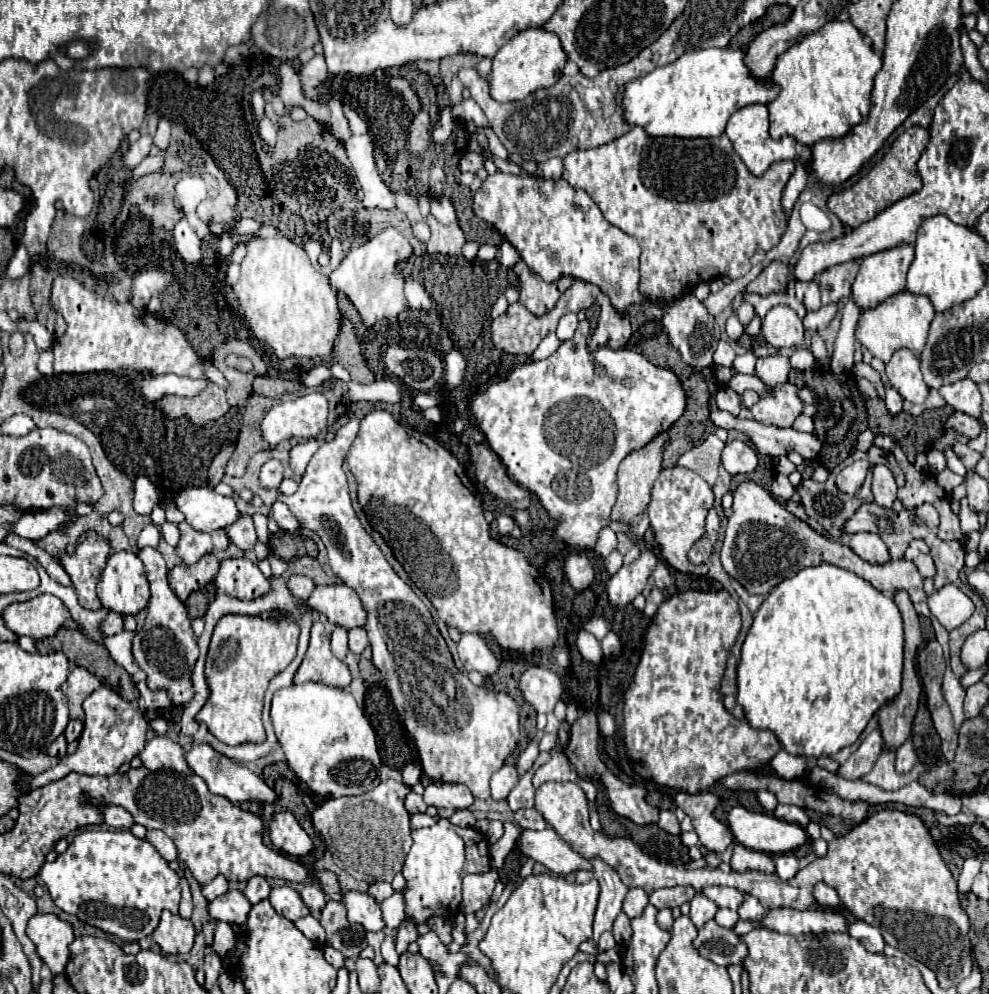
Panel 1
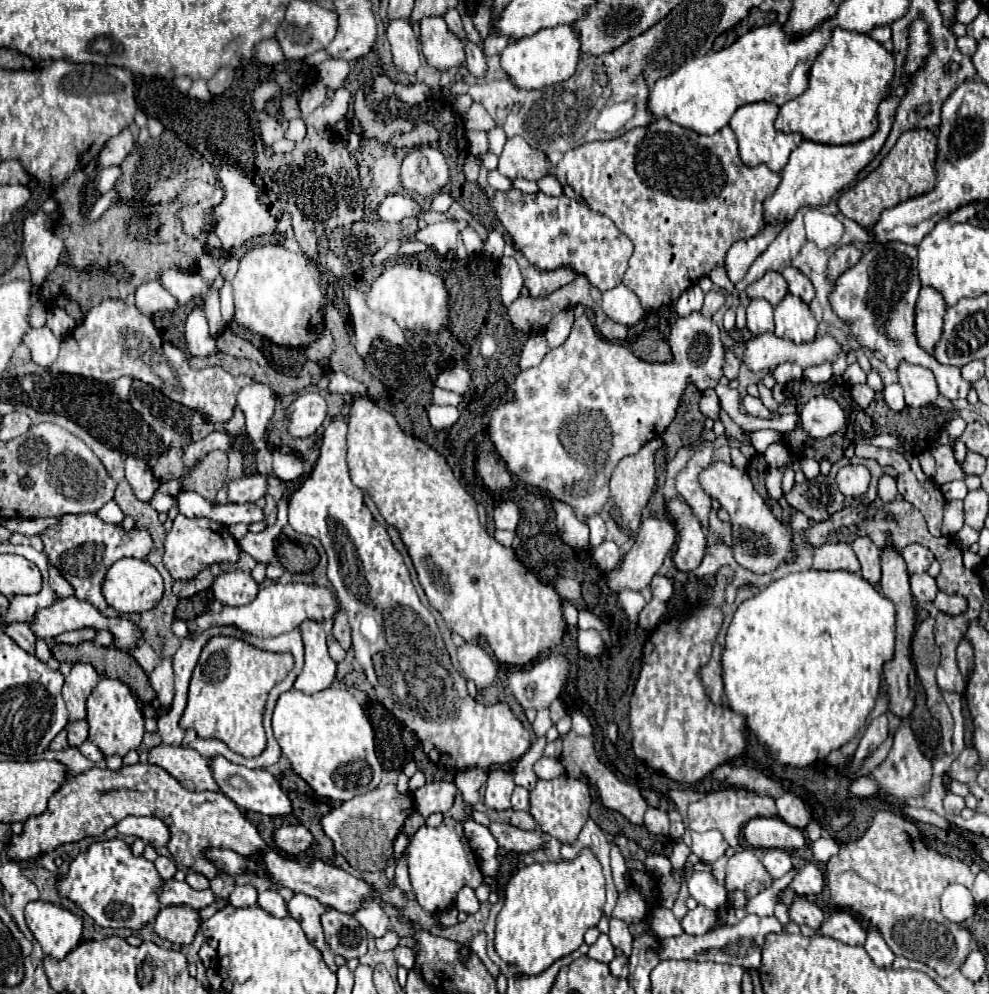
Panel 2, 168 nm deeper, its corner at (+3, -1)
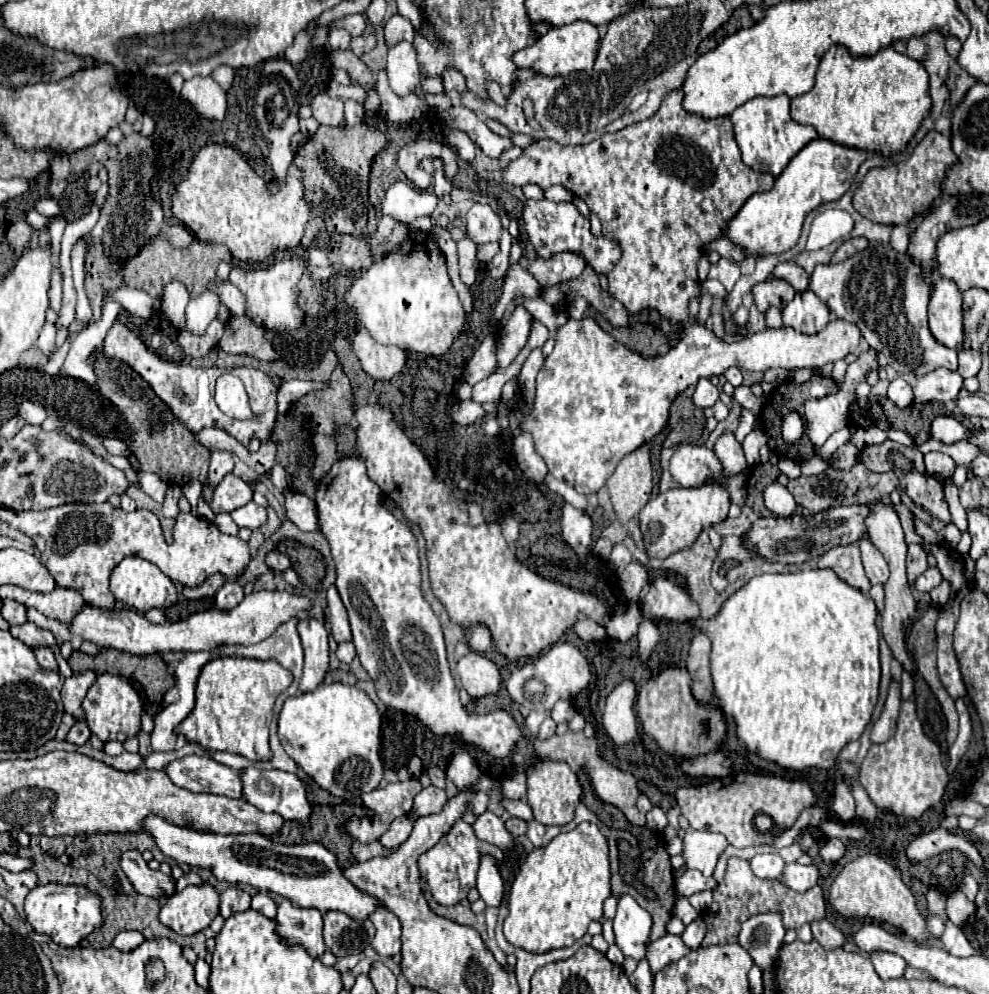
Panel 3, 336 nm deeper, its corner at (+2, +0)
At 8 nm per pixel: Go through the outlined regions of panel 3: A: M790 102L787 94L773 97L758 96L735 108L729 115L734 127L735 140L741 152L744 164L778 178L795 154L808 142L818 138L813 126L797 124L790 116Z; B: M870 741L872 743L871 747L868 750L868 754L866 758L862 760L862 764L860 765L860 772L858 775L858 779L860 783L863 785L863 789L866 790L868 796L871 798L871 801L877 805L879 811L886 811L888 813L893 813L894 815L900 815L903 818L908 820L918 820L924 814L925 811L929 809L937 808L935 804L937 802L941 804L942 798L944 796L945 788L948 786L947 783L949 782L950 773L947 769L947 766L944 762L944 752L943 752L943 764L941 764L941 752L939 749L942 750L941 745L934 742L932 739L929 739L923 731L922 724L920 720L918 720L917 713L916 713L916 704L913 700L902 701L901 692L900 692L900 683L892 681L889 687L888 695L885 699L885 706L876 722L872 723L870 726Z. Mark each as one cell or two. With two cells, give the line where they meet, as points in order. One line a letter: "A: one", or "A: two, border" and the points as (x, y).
A: one
B: two, border (902, 701), (894, 732), (885, 741), (872, 744)

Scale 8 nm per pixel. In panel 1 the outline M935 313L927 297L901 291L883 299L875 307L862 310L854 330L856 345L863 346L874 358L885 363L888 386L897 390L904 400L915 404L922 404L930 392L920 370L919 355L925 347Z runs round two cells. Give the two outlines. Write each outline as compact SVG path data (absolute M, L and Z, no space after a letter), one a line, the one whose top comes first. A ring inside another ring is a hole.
M905 291L893 294L883 299L883 302L877 306L861 311L854 330L856 345L863 346L874 358L879 358L884 363L889 362L893 352L899 348L919 356L925 347L928 330L935 313L927 297L916 297Z
M899 348L885 363L888 386L897 390L904 400L922 404L930 389L923 380L919 356L909 350Z

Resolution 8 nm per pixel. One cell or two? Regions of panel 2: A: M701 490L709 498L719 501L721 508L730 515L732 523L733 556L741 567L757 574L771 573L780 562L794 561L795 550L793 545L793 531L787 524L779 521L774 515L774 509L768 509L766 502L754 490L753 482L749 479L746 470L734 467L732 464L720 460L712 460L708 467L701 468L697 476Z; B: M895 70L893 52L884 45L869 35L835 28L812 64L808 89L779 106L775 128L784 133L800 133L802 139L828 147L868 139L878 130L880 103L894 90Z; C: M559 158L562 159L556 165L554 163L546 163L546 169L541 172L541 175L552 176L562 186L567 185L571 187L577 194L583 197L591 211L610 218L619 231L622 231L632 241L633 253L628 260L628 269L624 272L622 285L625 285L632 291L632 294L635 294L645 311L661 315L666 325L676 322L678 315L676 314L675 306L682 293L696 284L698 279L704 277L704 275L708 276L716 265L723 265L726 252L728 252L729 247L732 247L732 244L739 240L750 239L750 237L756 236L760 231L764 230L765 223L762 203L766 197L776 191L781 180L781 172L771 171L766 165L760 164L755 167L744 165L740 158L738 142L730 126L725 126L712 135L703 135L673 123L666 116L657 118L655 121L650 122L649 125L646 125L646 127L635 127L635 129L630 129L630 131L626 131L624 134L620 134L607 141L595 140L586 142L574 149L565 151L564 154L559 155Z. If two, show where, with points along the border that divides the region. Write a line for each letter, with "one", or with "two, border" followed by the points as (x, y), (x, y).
A: one
B: one
C: one

